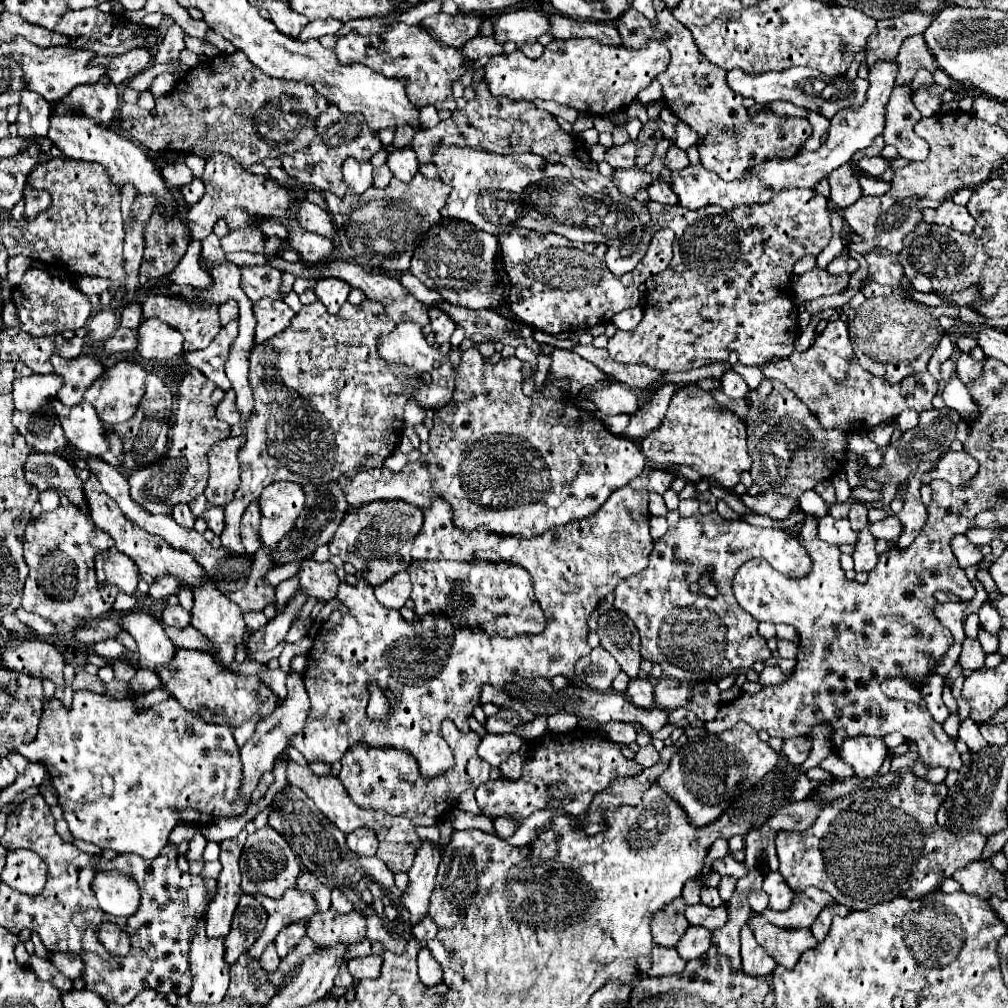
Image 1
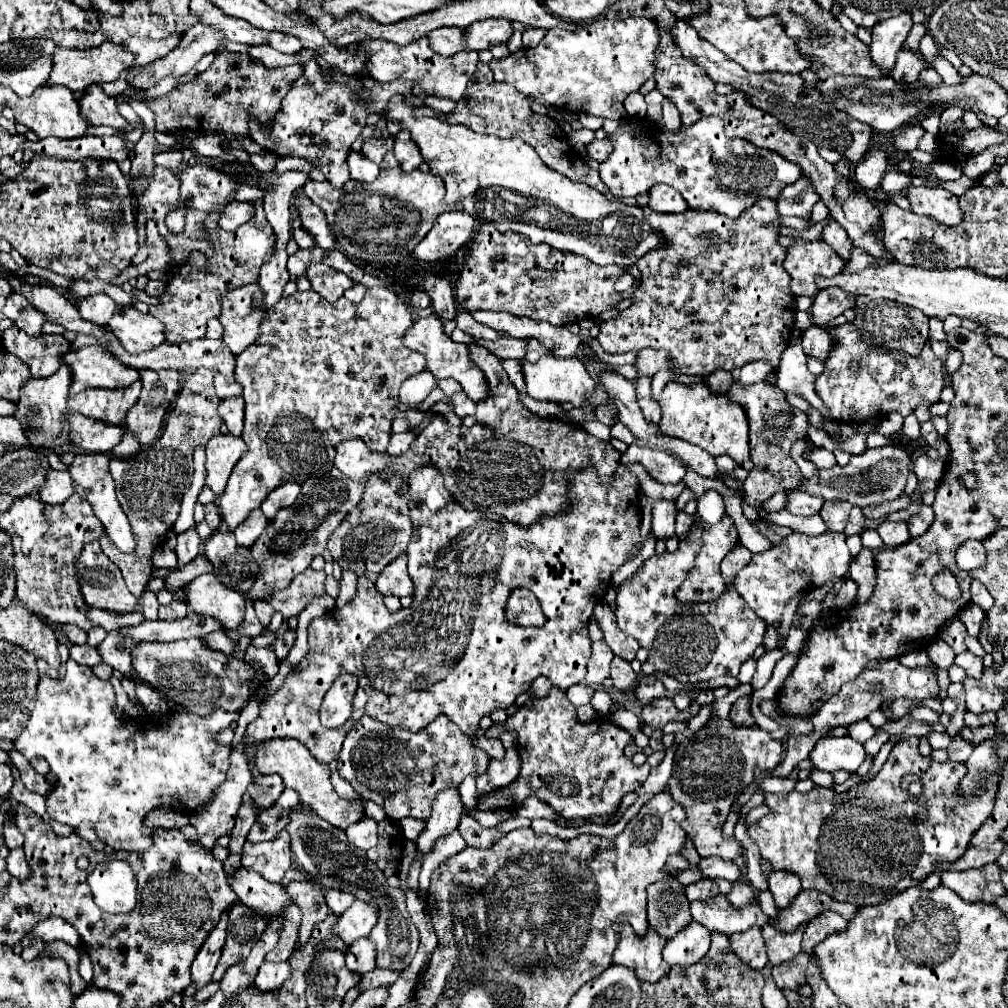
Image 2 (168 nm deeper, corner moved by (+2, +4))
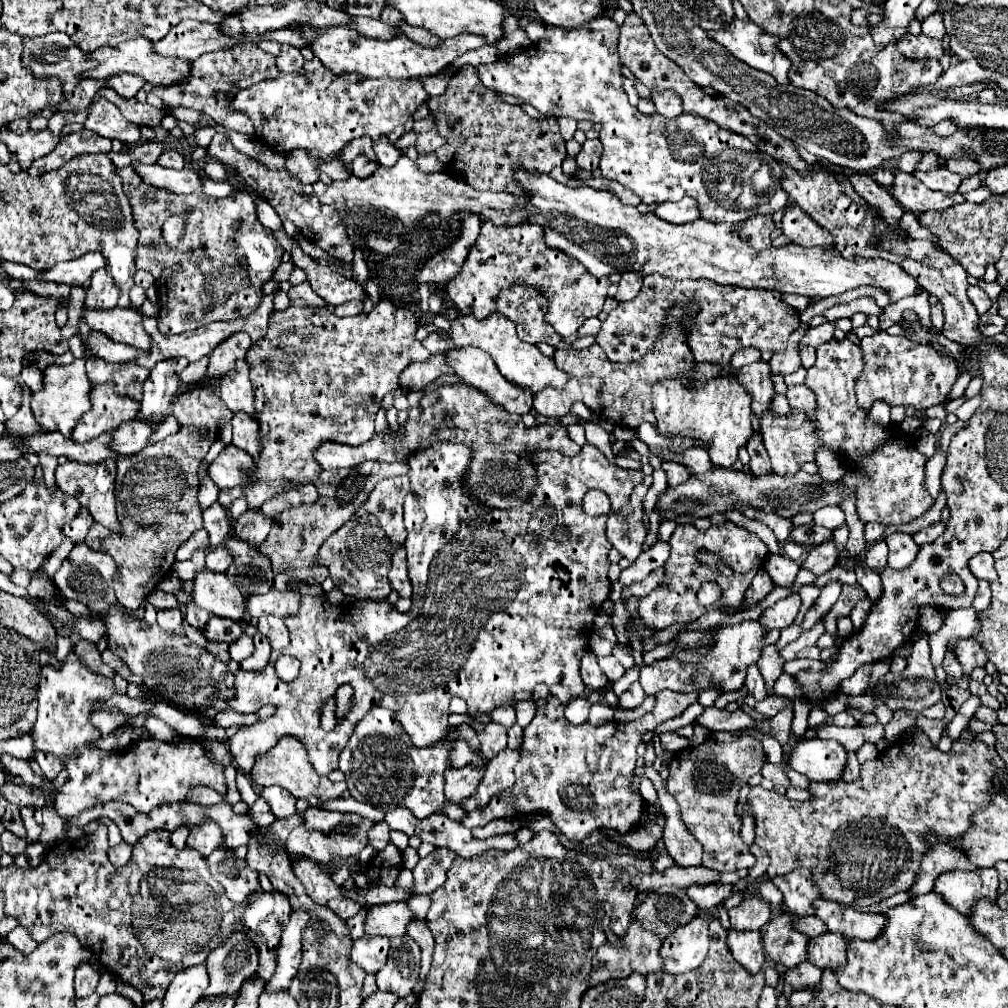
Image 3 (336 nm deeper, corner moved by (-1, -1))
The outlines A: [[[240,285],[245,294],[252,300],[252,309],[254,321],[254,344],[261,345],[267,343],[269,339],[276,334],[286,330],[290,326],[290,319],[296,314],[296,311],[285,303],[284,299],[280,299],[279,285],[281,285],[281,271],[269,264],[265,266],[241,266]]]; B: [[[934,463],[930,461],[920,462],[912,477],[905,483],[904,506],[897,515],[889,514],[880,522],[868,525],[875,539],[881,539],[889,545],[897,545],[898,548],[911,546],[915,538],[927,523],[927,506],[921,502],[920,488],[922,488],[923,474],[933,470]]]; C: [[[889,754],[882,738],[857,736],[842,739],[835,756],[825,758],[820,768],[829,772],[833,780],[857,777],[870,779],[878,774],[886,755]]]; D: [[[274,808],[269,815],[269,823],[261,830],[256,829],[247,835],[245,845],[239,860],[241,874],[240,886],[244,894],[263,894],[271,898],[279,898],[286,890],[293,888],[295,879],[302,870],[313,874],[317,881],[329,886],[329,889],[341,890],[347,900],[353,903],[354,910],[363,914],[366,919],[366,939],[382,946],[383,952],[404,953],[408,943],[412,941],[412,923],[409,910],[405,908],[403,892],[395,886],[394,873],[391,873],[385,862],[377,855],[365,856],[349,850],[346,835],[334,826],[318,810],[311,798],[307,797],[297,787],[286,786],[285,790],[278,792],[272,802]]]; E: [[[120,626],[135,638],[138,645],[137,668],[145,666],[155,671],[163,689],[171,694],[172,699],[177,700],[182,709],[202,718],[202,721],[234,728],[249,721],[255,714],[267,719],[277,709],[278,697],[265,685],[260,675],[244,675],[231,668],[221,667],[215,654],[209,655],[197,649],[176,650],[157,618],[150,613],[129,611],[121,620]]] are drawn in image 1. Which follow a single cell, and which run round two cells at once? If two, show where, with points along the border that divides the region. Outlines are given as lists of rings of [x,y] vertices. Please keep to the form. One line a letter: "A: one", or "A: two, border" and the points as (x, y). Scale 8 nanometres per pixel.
A: two, border (279, 299), (266, 296), (252, 302)
B: two, border (897, 515), (896, 517), (902, 526), (902, 530), (895, 542), (896, 544)
C: two, border (835, 756), (838, 756), (849, 767), (854, 776)
D: two, border (267, 825), (270, 825), (285, 840), (303, 869)
E: two, border (176, 650), (166, 664), (158, 665), (155, 670)

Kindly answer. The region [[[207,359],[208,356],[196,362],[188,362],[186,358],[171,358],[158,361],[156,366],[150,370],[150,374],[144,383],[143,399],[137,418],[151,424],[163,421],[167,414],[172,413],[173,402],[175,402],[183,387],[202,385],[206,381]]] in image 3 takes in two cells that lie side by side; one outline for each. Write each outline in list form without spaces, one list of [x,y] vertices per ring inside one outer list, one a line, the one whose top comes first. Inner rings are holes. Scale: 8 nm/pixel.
[[[208,356],[196,362],[189,362],[182,374],[179,374],[179,381],[182,387],[202,385],[206,381],[205,374],[207,369]]]
[[[171,358],[156,363],[156,366],[150,370],[150,374],[144,383],[143,399],[137,418],[151,424],[157,424],[163,421],[167,414],[172,413],[173,402],[175,402],[175,399],[177,399],[177,396],[183,389],[179,381],[179,374],[183,373],[188,364],[189,362],[186,358]]]

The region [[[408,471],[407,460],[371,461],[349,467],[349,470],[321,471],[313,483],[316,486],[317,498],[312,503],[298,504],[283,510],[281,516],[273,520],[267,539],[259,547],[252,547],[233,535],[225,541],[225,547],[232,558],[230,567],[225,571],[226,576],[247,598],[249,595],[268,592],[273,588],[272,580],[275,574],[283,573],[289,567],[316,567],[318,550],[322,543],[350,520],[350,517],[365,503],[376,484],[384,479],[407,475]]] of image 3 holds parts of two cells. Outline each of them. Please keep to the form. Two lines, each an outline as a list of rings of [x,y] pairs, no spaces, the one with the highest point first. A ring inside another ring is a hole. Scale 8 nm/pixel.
[[[407,460],[393,462],[371,461],[360,463],[346,469],[323,470],[314,480],[317,498],[312,503],[283,510],[281,516],[275,518],[267,539],[259,545],[261,553],[270,558],[275,574],[286,571],[289,567],[310,568],[317,566],[318,550],[334,531],[350,520],[350,517],[365,503],[370,492],[382,480],[407,475]]]
[[[233,535],[224,544],[232,558],[230,567],[225,571],[226,576],[245,598],[264,594],[273,588],[275,572],[272,562],[259,547],[252,547]]]

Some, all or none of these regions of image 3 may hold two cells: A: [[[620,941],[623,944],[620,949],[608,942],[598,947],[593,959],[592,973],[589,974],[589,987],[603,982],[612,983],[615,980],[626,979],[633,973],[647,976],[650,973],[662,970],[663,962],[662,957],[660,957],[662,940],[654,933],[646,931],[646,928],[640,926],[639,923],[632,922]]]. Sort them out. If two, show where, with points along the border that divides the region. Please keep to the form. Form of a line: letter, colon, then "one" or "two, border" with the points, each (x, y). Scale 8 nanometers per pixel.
A: one

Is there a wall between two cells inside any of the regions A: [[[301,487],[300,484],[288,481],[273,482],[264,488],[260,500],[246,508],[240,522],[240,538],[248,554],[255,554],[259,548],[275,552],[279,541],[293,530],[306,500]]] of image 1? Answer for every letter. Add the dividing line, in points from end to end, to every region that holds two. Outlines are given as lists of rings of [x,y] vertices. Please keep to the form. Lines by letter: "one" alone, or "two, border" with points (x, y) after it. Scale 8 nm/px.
A: two, border (258, 501), (260, 511), (259, 536), (262, 547)

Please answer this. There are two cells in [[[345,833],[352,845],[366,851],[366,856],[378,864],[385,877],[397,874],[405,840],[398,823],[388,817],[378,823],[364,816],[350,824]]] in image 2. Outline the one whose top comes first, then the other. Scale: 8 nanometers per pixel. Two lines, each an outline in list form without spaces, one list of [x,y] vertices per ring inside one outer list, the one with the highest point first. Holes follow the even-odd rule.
[[[364,816],[361,820],[357,820],[354,824],[350,824],[345,829],[348,840],[352,845],[363,851],[369,851],[378,843],[378,822],[373,818]]]
[[[387,819],[378,823],[378,843],[367,851],[366,856],[378,864],[385,877],[396,875],[403,856],[404,836],[398,823]]]

